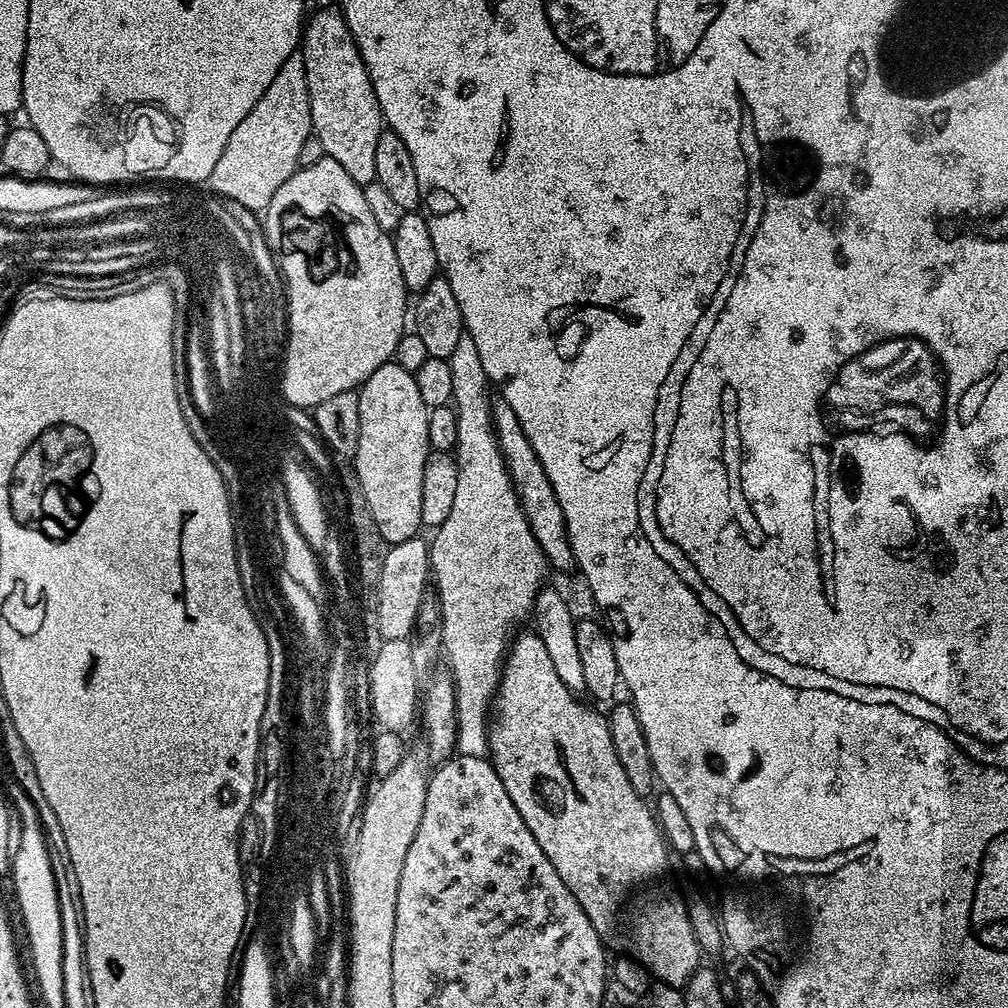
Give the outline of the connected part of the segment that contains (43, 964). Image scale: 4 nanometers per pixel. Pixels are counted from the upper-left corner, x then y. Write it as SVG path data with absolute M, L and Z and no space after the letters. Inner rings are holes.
M24 808L24 813L18 817L18 823L20 823L20 841L18 839L14 844L14 855L11 857L10 867L10 879L12 878L12 884L16 887L16 900L20 903L20 912L24 915L24 928L28 931L26 936L27 947L30 948L36 944L36 959L30 964L40 964L40 974L34 978L35 983L39 983L41 980L60 980L60 916L56 916L56 892L52 892L52 872L48 872L48 856L44 856L44 844L40 844L40 832L36 832L36 816L32 816L34 808Z

